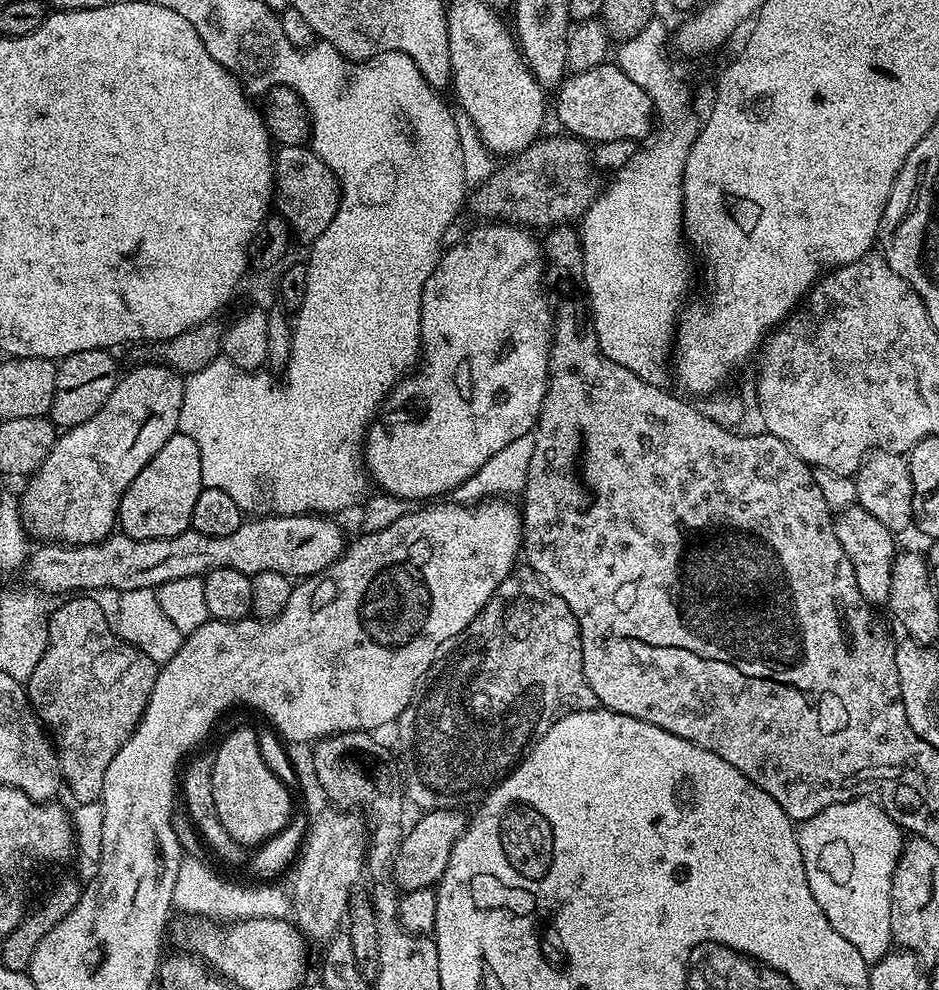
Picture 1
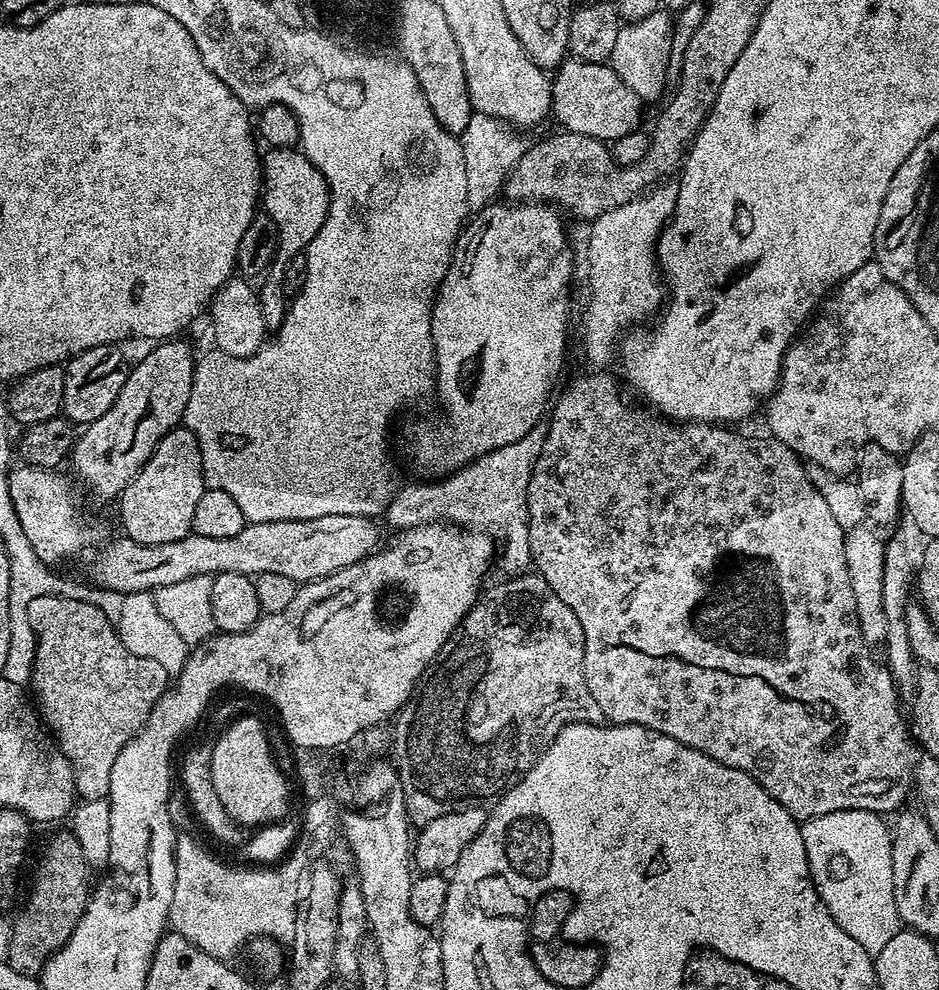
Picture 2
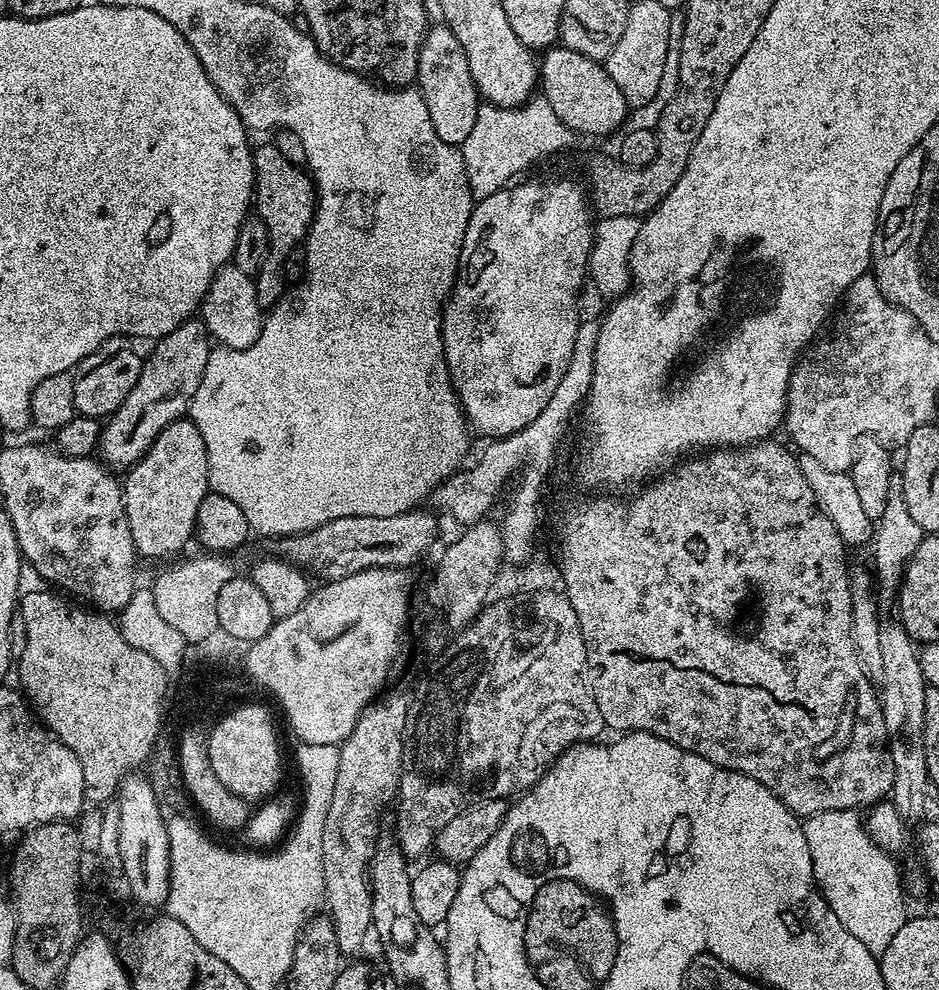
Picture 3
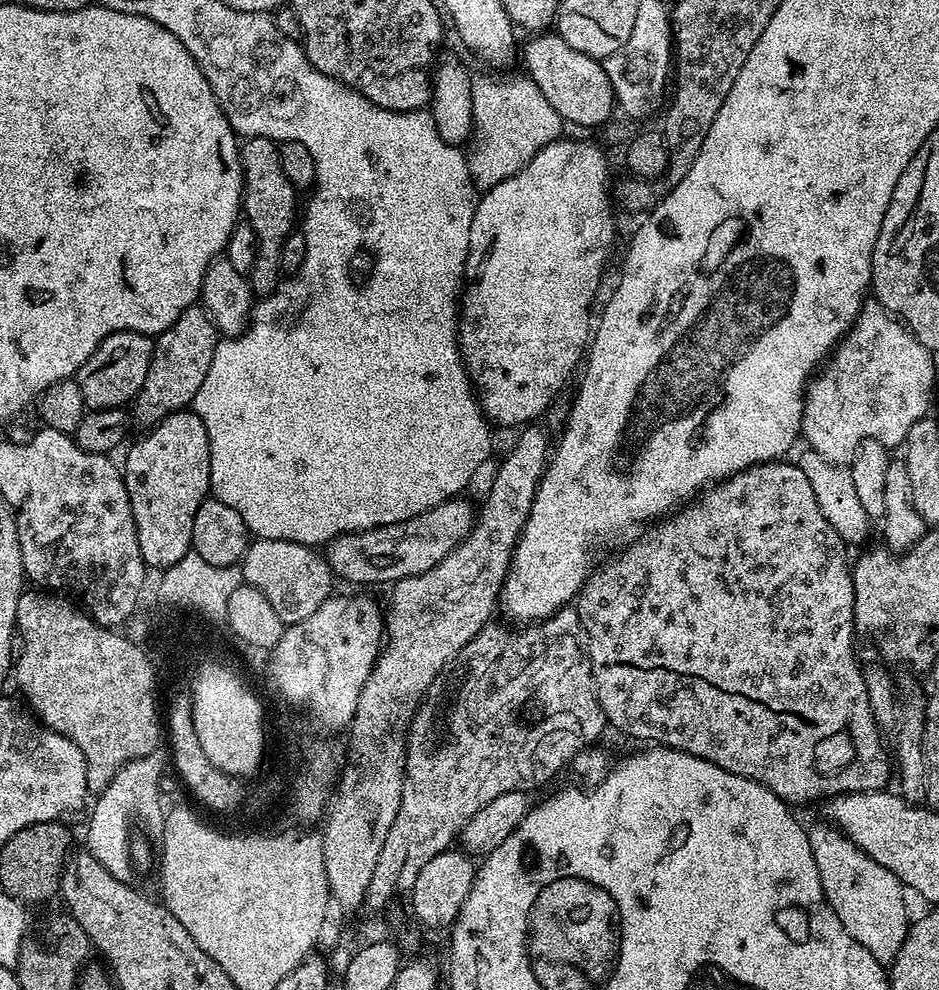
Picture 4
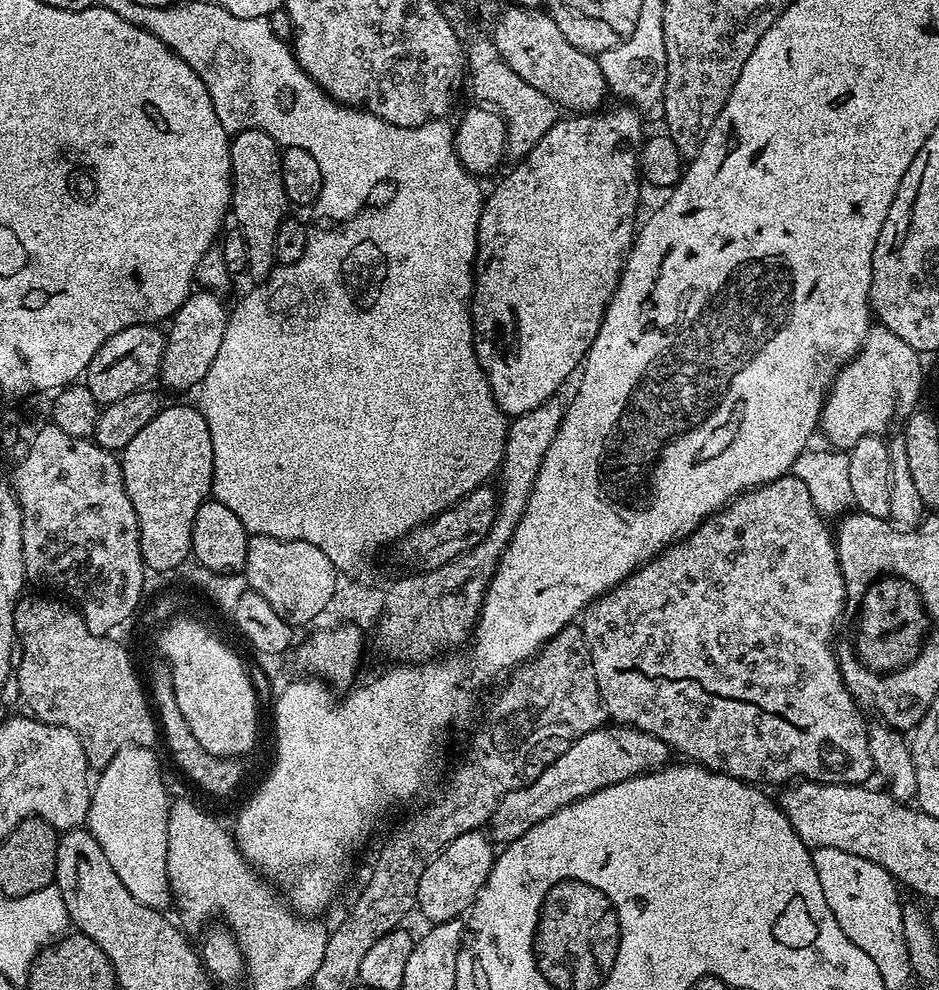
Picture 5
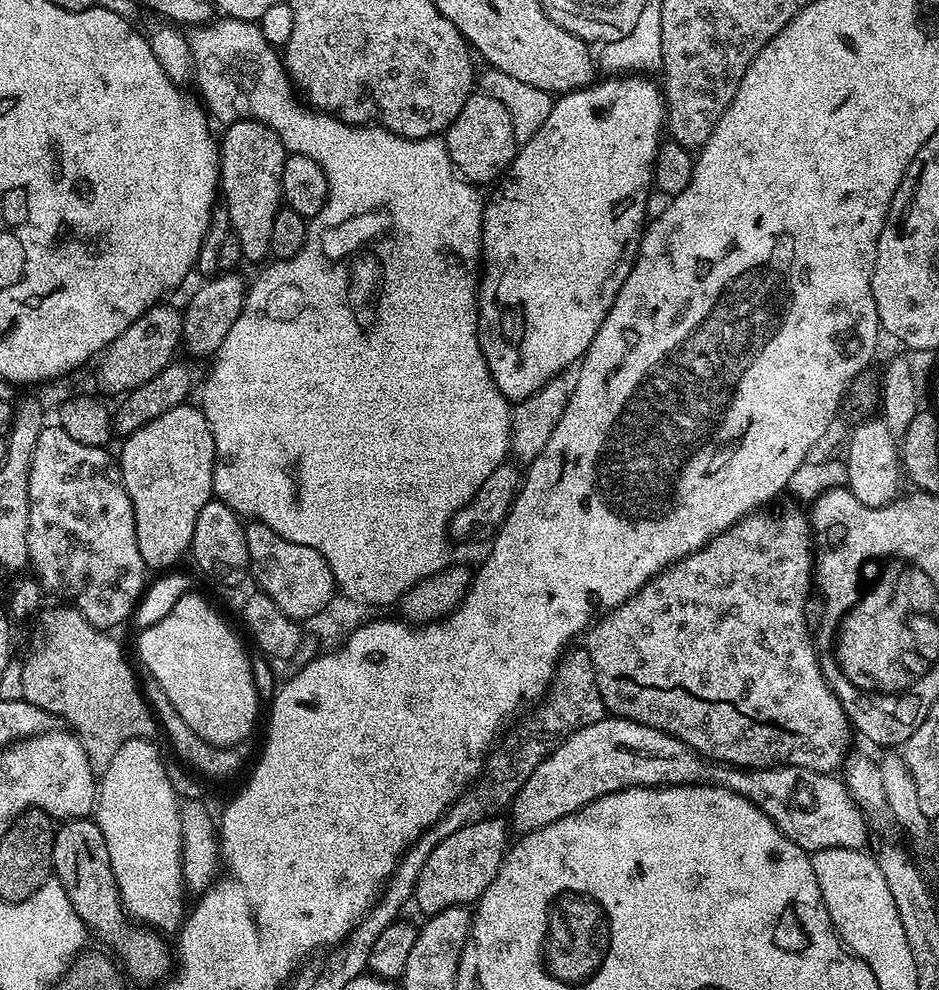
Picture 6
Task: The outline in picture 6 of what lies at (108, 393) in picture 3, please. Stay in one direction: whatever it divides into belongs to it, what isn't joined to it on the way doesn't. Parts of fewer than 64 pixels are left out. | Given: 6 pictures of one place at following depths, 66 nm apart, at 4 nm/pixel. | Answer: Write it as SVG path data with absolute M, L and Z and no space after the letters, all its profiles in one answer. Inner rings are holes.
M161 302L144 312L138 322L134 322L114 342L104 349L99 357L100 369L96 380L104 392L127 394L138 386L150 382L170 363L173 363L176 347L181 347L184 339L184 313L178 307Z

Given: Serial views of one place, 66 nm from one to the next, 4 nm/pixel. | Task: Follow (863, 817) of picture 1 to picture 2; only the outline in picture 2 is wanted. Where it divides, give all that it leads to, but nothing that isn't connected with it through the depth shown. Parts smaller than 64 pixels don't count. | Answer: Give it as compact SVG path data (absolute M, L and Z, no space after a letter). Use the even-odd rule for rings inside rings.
M838 810L834 814L822 814L818 818L810 818L800 824L802 842L806 846L806 858L810 866L810 874L826 910L866 950L875 954L894 938L894 934L901 931L900 916L894 906L894 882L892 881L892 833L889 825L884 824L885 817L878 812L866 810Z

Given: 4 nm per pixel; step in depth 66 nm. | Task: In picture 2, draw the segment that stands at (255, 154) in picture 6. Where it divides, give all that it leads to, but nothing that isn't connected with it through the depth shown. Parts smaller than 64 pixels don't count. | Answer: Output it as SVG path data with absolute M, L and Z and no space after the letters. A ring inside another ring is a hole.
M299 147L268 148L265 153L262 156L262 212L274 222L278 238L275 259L266 272L268 281L259 285L258 295L265 329L279 330L290 303L289 293L284 286L287 261L307 250L314 234L322 230L332 195L322 170L318 170L318 166L314 166L314 162L310 162L310 158Z

